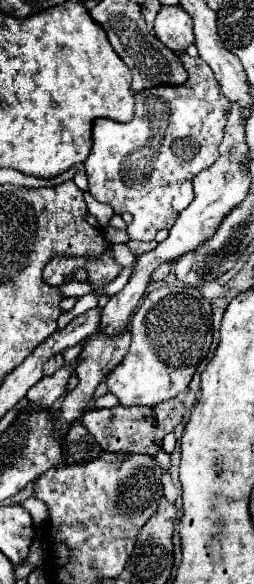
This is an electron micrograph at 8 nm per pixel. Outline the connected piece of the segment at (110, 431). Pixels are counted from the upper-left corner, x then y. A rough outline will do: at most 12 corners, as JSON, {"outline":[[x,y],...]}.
{"outline":[[156,407],[86,411],[80,423],[106,451],[156,455],[184,417]]}

